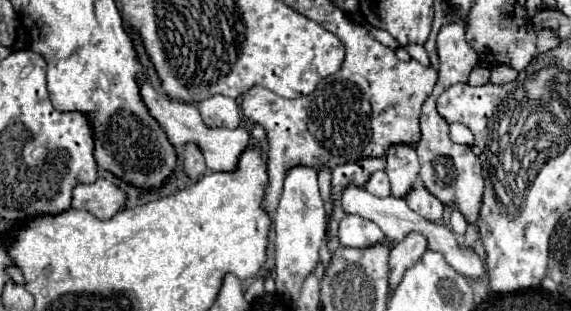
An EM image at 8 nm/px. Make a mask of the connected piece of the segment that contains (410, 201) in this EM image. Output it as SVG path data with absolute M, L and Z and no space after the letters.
M414 186L406 196L404 196L406 204L418 212L422 218L426 220L440 220L442 218L442 210L444 204L438 202L438 198L434 198L424 186Z

